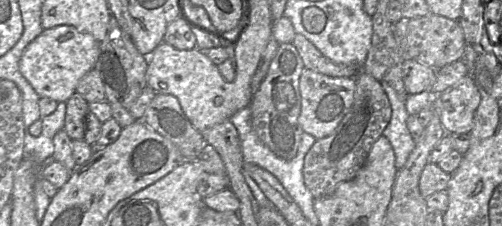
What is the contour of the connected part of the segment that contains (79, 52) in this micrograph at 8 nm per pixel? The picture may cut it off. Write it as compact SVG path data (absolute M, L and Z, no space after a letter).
M71 25L43 29L25 48L19 61L19 70L40 97L48 97L57 102L67 102L76 92L78 82L94 68L99 55L99 44L91 34L80 32Z

